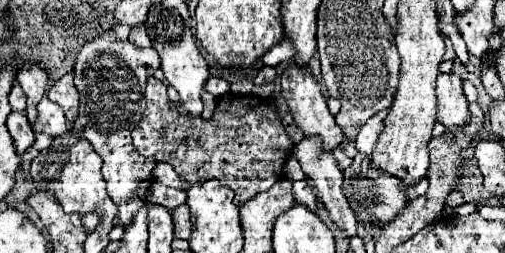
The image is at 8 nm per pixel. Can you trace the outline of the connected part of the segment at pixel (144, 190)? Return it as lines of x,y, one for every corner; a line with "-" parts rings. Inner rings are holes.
113,31
101,33
79,51
75,61
75,87
79,91
79,117
73,123
71,133
87,139
103,159
103,177
107,181
107,193
117,205
117,219
123,227
133,223
133,217
147,203
151,185
151,173
157,161
143,157
131,143
131,127
143,117
145,81
159,69
159,55
155,49
141,49
129,41
115,41

